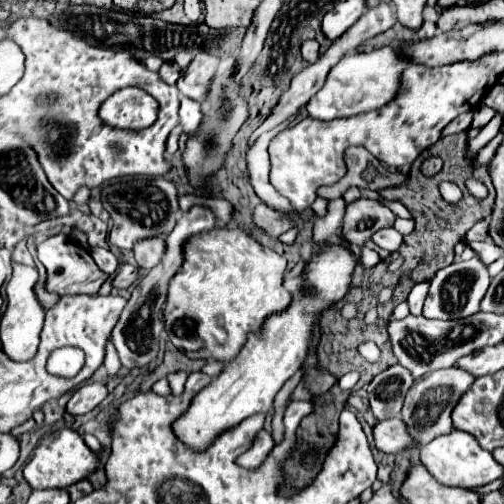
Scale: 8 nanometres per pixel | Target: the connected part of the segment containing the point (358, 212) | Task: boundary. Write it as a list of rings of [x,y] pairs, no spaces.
[[[357,199],[347,205],[345,221],[341,227],[341,237],[353,247],[361,247],[377,229],[391,227],[395,215],[381,203],[371,199]]]

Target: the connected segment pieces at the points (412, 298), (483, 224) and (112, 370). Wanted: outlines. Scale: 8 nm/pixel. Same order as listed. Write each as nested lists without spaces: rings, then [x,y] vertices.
[[[423,281],[417,283],[409,297],[407,297],[407,303],[409,303],[409,311],[411,315],[421,315],[421,309],[423,309],[423,301],[425,301],[425,295],[427,295],[427,289],[429,289],[430,281]]]
[[[483,219],[483,221],[475,223],[475,225],[467,231],[465,239],[467,239],[467,243],[471,243],[471,241],[487,241],[487,239],[489,239],[489,219]]]
[[[111,339],[107,343],[107,355],[105,355],[105,363],[103,365],[105,365],[105,369],[107,369],[109,375],[115,375],[121,369],[121,361],[119,361],[119,355],[117,355]]]

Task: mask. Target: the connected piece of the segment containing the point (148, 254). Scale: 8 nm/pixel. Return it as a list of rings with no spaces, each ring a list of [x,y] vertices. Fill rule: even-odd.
[[[143,239],[133,247],[139,269],[153,269],[163,257],[163,239]]]

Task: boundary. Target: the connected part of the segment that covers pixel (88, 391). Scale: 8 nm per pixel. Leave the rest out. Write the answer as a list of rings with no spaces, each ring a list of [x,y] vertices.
[[[87,383],[87,385],[79,387],[73,393],[73,397],[67,403],[67,411],[71,415],[85,415],[85,413],[93,411],[107,395],[109,395],[107,385],[103,385],[103,383]]]

